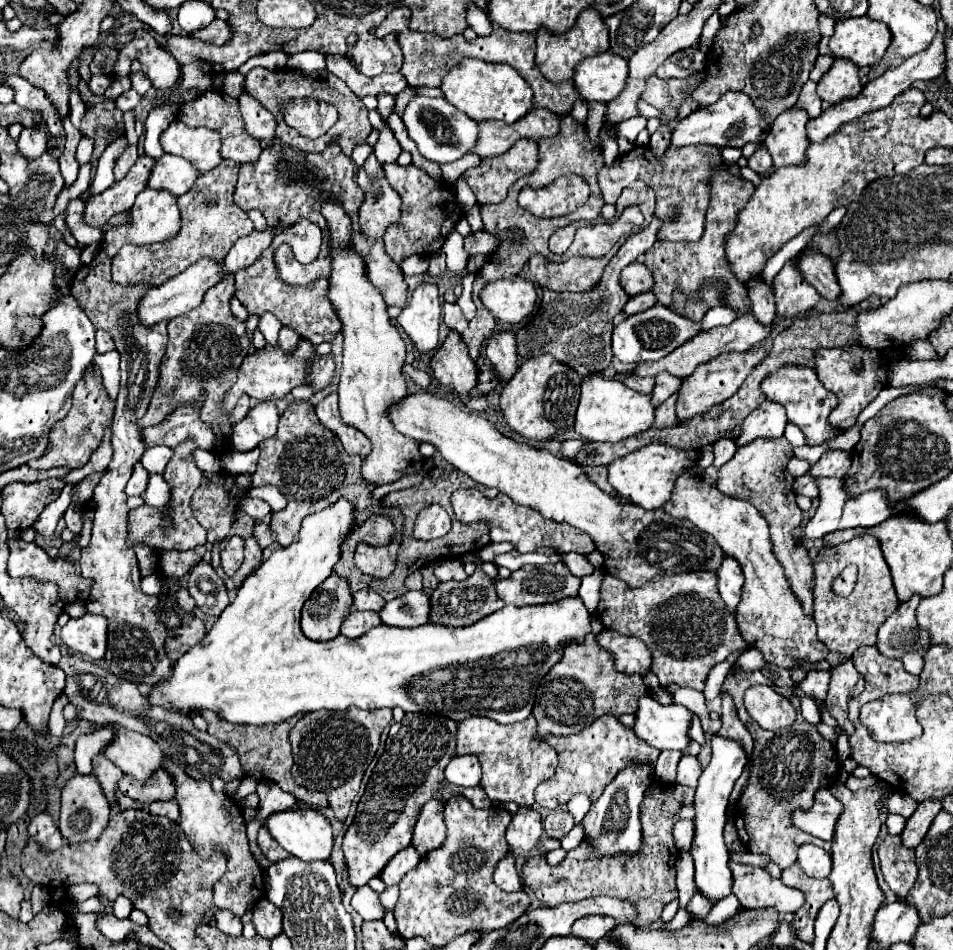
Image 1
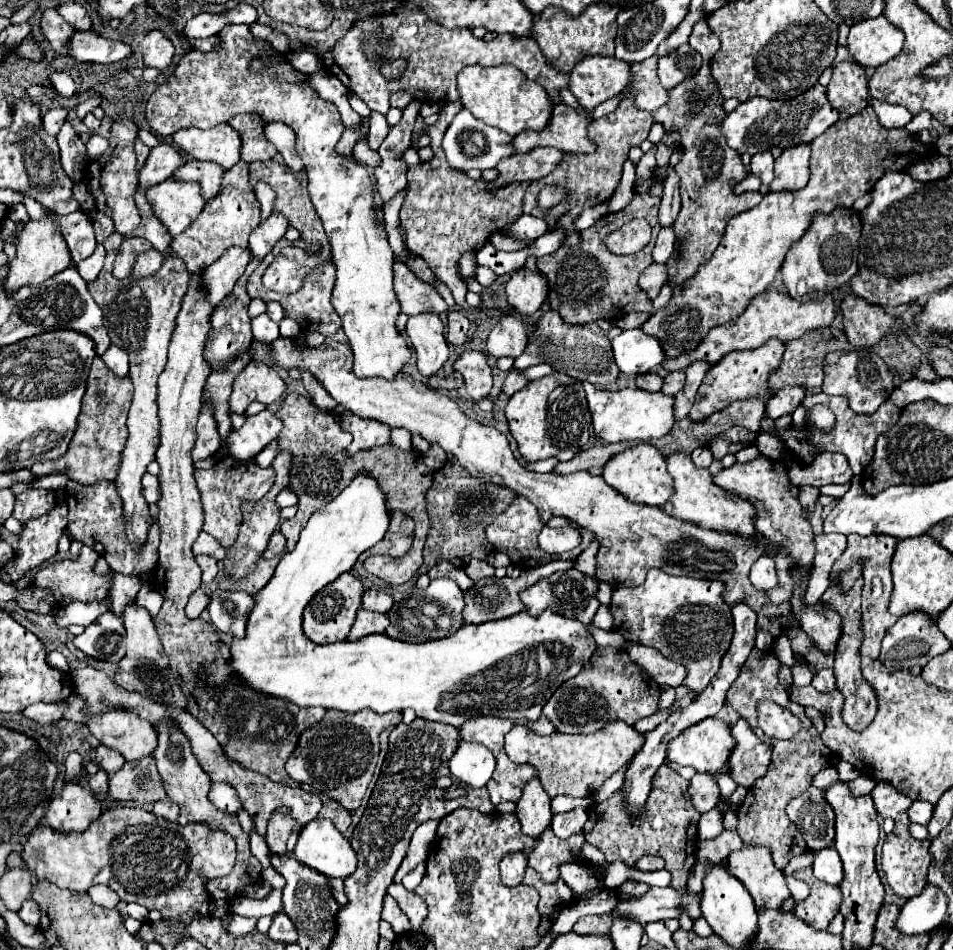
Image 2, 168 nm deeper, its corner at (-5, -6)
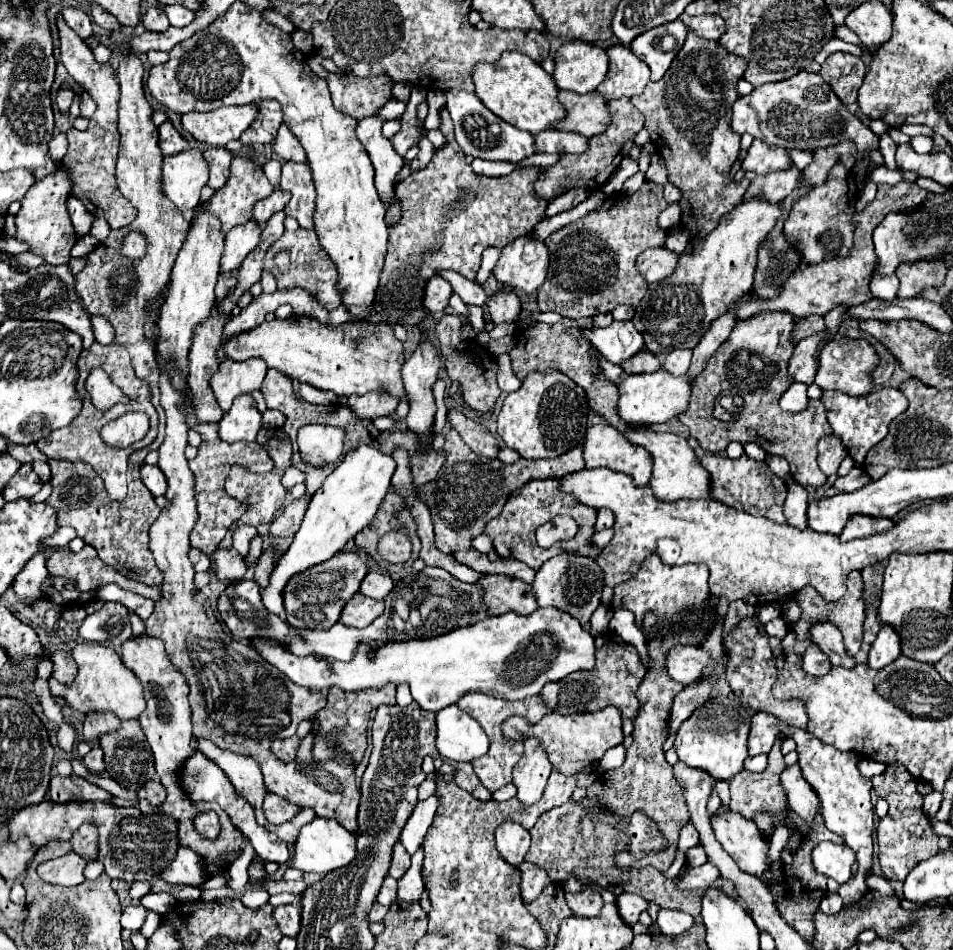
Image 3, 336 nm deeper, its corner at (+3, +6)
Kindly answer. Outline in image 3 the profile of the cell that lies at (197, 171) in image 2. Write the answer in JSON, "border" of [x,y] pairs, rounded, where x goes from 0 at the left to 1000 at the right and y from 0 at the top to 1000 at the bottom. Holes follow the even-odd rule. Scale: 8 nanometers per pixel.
{"border":[[[217,156],[213,162],[215,162],[215,168],[219,171],[219,179],[221,179],[219,196],[224,200],[230,200],[232,196],[236,196],[236,192],[240,187],[240,175],[242,175],[244,162],[238,156]]]}

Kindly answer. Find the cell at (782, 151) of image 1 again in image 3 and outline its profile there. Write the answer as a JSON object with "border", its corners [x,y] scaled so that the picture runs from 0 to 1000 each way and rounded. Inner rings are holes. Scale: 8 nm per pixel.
{"border":[[[832,175],[830,179],[817,179],[817,181],[811,181],[811,183],[803,183],[803,185],[794,185],[780,211],[788,211],[788,208],[799,208],[799,211],[805,211],[805,213],[820,213],[826,204],[830,204],[830,200],[834,198],[834,192],[836,192],[836,185],[838,185],[838,179]]]}

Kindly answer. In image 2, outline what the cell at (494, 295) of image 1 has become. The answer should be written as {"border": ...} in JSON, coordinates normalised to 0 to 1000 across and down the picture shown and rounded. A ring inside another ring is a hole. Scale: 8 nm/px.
{"border":[[[547,282],[540,284],[532,297],[532,318],[545,333],[561,331],[574,312],[574,297],[570,291]]]}

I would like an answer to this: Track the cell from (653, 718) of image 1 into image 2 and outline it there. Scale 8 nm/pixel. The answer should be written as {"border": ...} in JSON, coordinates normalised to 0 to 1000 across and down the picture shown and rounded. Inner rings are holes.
{"border":[[[740,756],[723,766],[719,766],[710,777],[706,777],[700,785],[700,800],[715,804],[715,806],[727,806],[731,813],[763,813],[765,804],[765,789],[769,787],[767,768],[763,762],[759,762],[754,756]]]}

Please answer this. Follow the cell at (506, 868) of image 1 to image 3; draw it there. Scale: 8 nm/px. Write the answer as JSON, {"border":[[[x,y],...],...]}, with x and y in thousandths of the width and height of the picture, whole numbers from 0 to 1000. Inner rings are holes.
{"border":[[[528,865],[519,874],[519,884],[522,884],[522,895],[524,899],[536,909],[545,912],[555,895],[555,874],[551,874],[542,865]]]}

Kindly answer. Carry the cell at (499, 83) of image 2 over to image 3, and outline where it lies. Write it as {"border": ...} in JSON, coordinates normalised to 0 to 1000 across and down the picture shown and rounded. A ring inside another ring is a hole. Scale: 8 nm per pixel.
{"border":[[[534,55],[526,59],[526,65],[519,67],[501,67],[496,74],[496,86],[501,101],[505,107],[524,124],[542,133],[545,137],[553,137],[557,141],[566,141],[568,137],[576,137],[582,128],[593,124],[593,114],[589,112],[580,82],[553,57]]]}

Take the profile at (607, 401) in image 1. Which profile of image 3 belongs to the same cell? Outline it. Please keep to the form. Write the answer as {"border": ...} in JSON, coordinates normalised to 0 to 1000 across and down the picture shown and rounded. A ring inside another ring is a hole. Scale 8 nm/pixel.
{"border":[[[698,387],[683,394],[664,394],[650,402],[650,438],[662,446],[700,444],[723,429],[727,400],[723,396],[706,396]]]}

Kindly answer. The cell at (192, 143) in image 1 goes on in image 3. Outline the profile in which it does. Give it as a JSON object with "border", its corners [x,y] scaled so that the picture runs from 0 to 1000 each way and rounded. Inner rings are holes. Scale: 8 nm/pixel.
{"border":[[[238,112],[224,118],[196,118],[192,120],[192,135],[203,141],[205,147],[219,154],[236,154],[240,147],[249,147],[261,128],[270,122],[270,112]]]}

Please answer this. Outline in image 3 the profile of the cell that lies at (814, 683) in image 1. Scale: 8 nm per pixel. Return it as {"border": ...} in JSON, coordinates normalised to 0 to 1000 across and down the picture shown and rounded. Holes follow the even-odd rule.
{"border":[[[851,678],[843,688],[843,703],[853,712],[864,712],[872,703],[872,697],[857,678]]]}

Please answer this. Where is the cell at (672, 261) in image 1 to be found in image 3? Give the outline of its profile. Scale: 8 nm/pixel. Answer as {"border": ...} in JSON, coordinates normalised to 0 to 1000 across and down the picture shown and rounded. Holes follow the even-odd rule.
{"border":[[[723,32],[717,51],[710,55],[710,61],[706,63],[698,82],[694,82],[692,86],[681,86],[675,99],[662,103],[664,112],[673,120],[677,120],[677,135],[681,137],[683,149],[692,156],[698,168],[698,175],[702,179],[702,192],[717,202],[717,208],[721,208],[721,213],[725,215],[727,229],[731,232],[740,229],[740,240],[733,238],[733,251],[740,251],[752,238],[757,227],[765,225],[765,221],[769,221],[778,213],[786,196],[786,189],[771,192],[767,187],[767,175],[778,158],[778,143],[769,141],[765,133],[767,112],[775,103],[773,86],[780,82],[782,74],[784,74],[784,61],[765,57],[752,42],[731,40],[731,36]]]}

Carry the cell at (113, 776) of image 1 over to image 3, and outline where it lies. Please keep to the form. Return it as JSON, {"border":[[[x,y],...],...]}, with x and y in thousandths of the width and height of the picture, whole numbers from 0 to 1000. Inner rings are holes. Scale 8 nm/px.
{"border":[[[106,749],[106,752],[91,752],[89,762],[87,762],[87,775],[91,781],[100,781],[106,773],[123,768],[125,764],[125,756],[121,752],[114,749]]]}

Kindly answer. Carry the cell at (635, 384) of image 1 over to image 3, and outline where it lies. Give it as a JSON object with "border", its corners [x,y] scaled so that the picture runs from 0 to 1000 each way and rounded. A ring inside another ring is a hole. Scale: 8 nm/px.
{"border":[[[675,366],[664,377],[656,379],[652,385],[654,385],[656,394],[675,394],[675,392],[687,392],[687,389],[692,389],[694,381],[689,379],[689,375],[685,371]]]}

